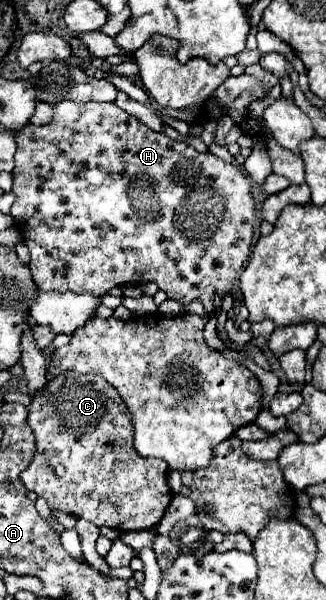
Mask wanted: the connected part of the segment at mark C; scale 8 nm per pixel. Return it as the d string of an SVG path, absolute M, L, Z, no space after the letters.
M64 372L50 378L48 388L32 398L28 424L36 436L36 454L32 464L20 474L20 480L26 490L34 490L44 498L52 510L62 510L96 526L110 526L120 532L150 530L162 520L172 500L172 490L166 482L168 464L158 458L142 458L134 450L130 414L120 402L118 392L102 376Z

